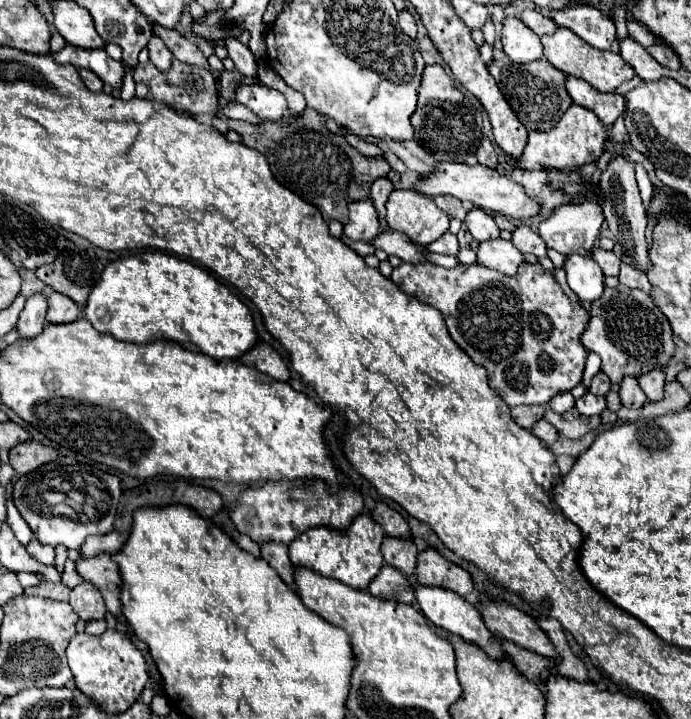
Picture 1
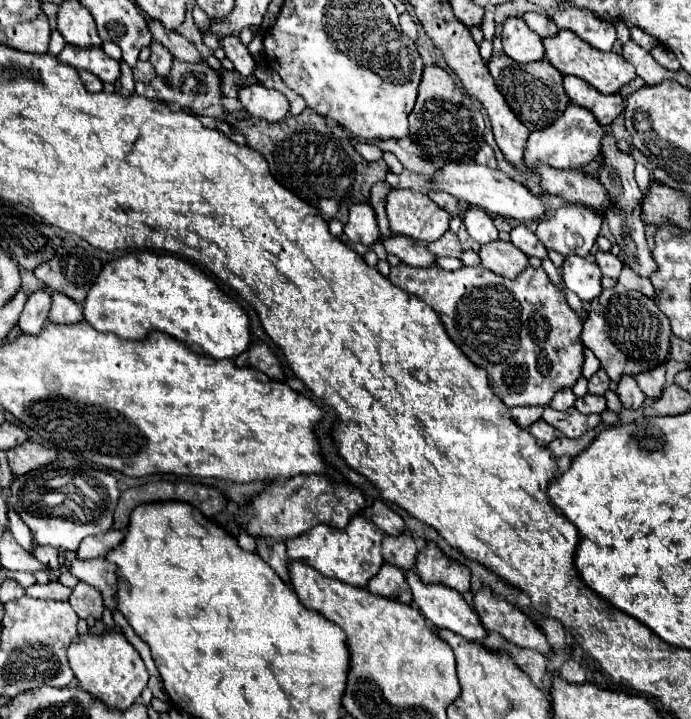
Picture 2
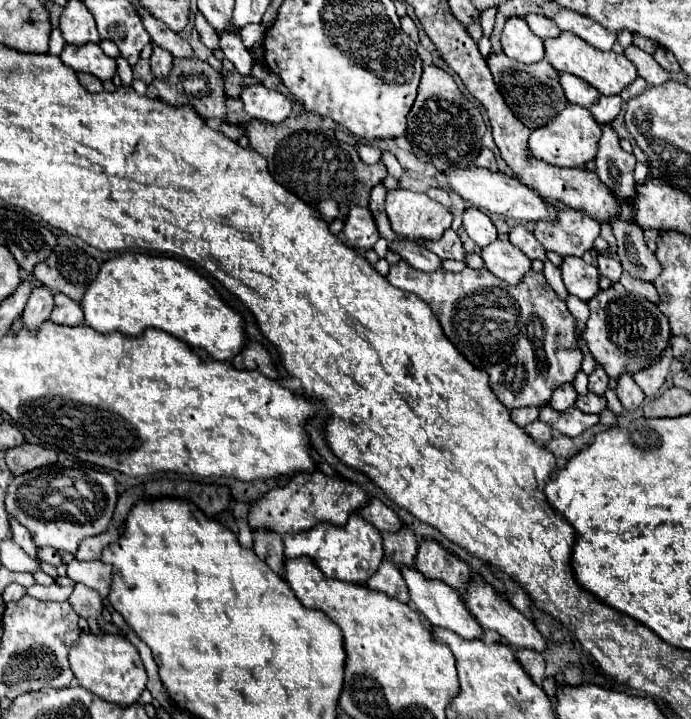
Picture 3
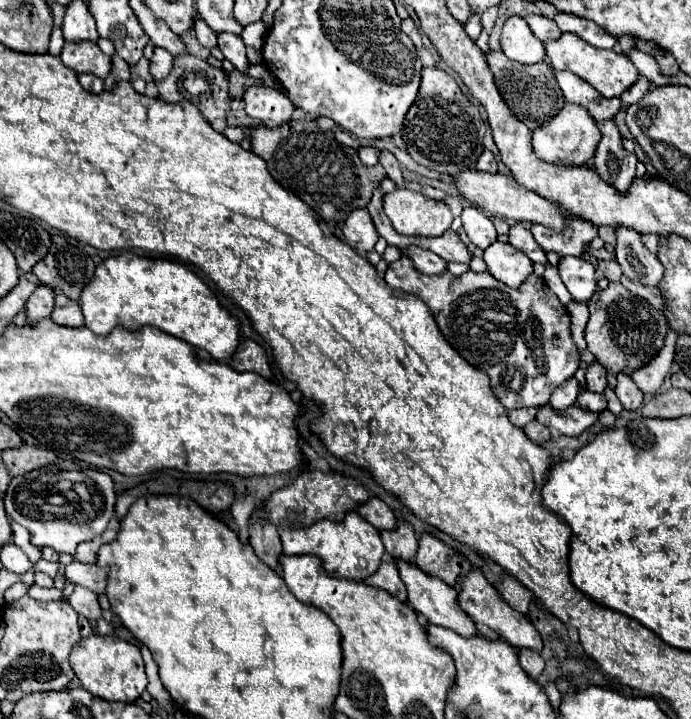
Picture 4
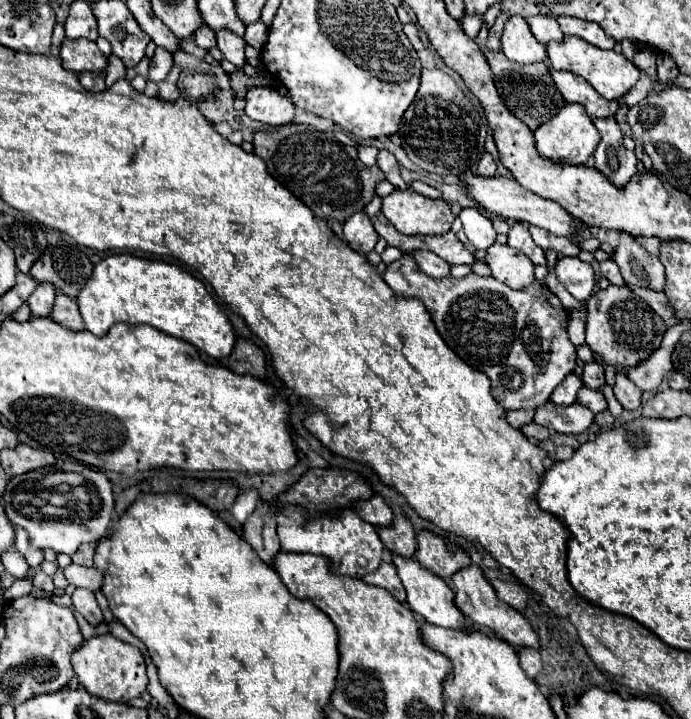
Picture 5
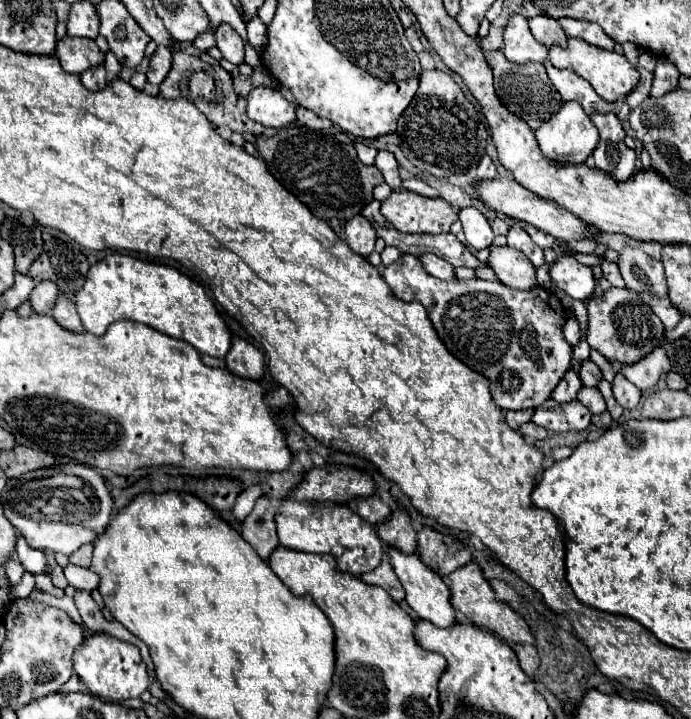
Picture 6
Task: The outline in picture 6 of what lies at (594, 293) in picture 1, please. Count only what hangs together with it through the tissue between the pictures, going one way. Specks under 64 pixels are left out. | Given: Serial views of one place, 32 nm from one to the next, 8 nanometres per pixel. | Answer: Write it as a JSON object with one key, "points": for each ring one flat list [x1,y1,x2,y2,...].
{"points":[[560,256,550,268,550,276,558,288,568,292,574,300,588,300,594,292,594,274,592,268,580,264,574,256]]}

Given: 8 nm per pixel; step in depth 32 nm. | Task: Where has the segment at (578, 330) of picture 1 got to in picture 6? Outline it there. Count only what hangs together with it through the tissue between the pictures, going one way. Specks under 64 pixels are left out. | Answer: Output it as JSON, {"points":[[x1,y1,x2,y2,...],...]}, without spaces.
{"points":[[412,254,386,266,384,280,400,300,422,302,446,348,490,380,492,398,502,410,538,408,572,368,572,346,562,332,568,314,546,288,512,290,498,280,436,280,424,274]]}

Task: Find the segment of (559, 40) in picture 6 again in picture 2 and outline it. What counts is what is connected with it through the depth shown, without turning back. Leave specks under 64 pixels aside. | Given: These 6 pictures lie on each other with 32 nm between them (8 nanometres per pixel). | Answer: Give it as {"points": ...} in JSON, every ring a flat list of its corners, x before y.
{"points":[[524,12,522,14,522,20,528,24,530,30,534,30,540,38,546,38,546,36,554,36,558,32,554,20,550,20,548,16,542,16,538,12]]}

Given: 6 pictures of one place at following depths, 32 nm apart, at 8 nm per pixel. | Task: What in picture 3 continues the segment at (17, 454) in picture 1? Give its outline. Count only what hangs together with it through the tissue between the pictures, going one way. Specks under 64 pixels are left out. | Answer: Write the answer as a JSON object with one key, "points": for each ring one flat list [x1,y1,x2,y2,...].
{"points":[[24,442,22,446,16,446,6,452,6,464,14,476,26,474,30,470,36,470,54,462,56,462,56,452,42,448,38,444]]}

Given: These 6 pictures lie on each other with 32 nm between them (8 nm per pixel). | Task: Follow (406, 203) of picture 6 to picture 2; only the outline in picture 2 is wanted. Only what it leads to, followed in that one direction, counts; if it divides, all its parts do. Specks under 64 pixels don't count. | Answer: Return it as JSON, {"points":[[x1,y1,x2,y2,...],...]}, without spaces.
{"points":[[392,190,386,202,392,232,400,232,418,242,434,242,446,230,450,216,426,194,412,190]]}

